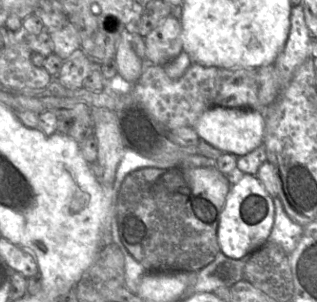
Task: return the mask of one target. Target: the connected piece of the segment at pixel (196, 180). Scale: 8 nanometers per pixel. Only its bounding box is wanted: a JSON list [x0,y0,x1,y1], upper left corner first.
[117,163,232,272]

